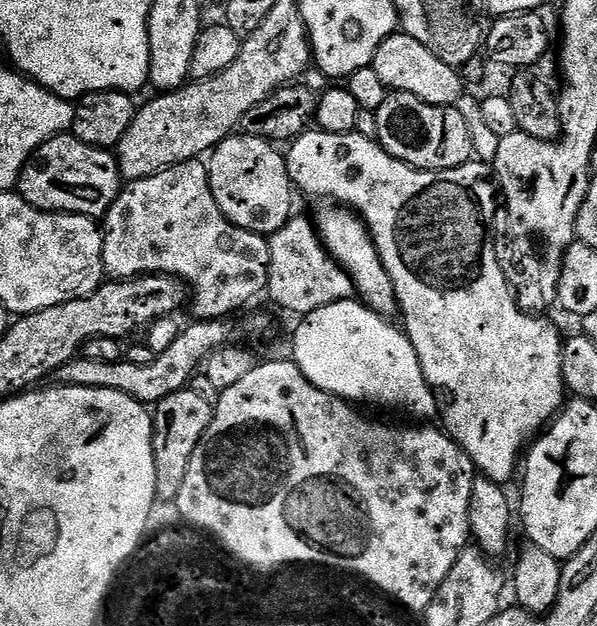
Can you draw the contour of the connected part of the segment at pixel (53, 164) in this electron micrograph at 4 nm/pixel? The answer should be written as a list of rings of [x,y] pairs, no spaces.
[[[55,136],[44,143],[20,172],[20,197],[43,212],[69,212],[75,216],[103,218],[120,196],[120,163],[107,148],[95,148],[77,136]]]

